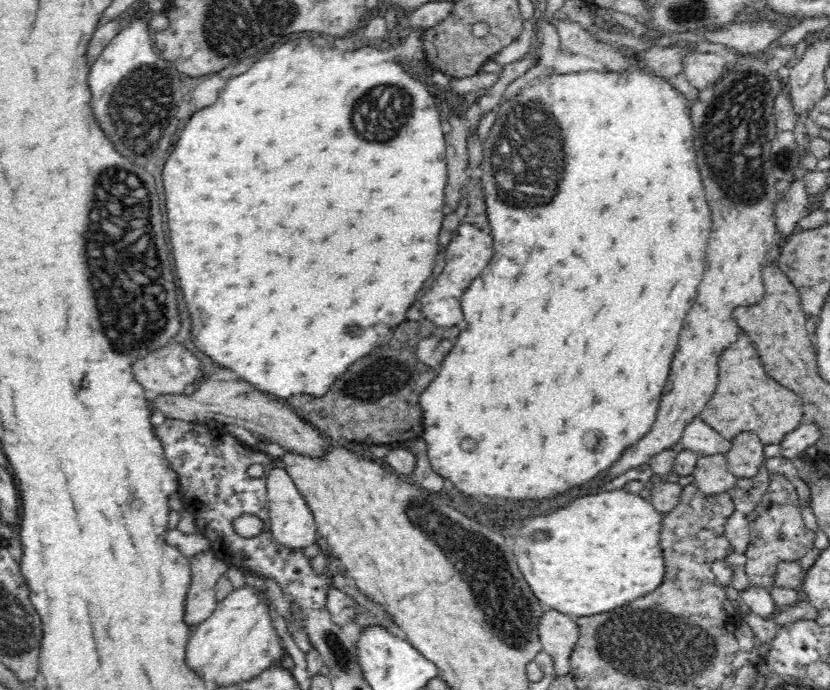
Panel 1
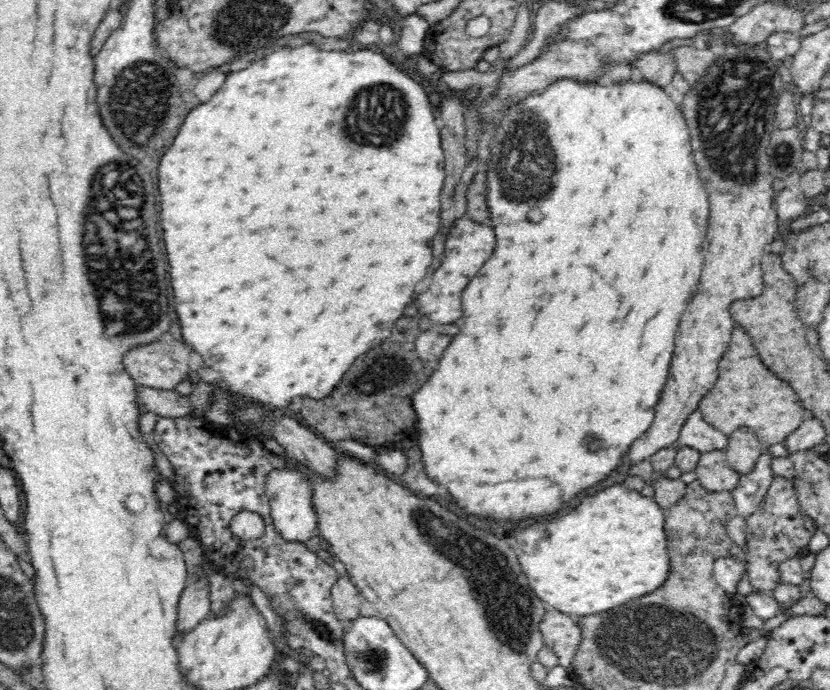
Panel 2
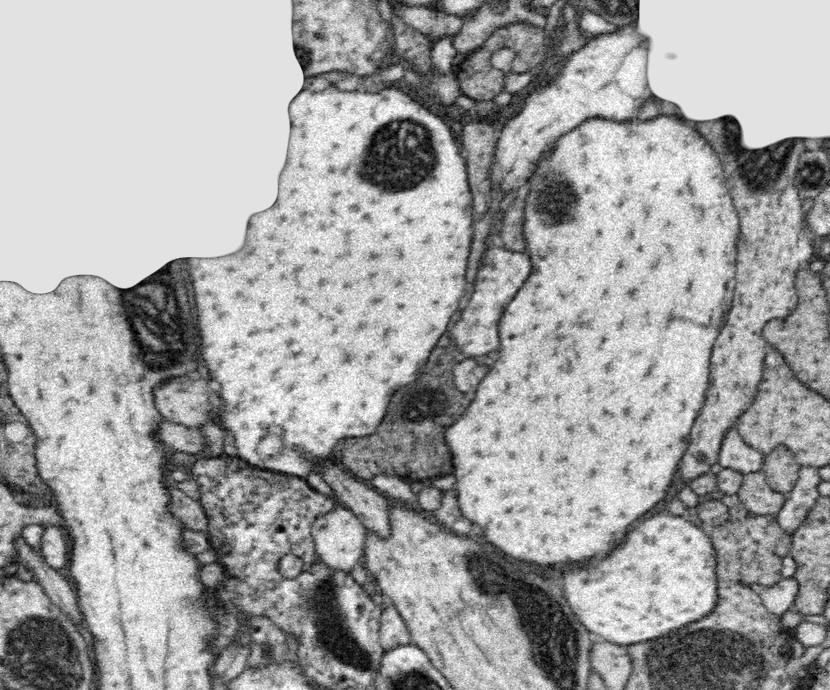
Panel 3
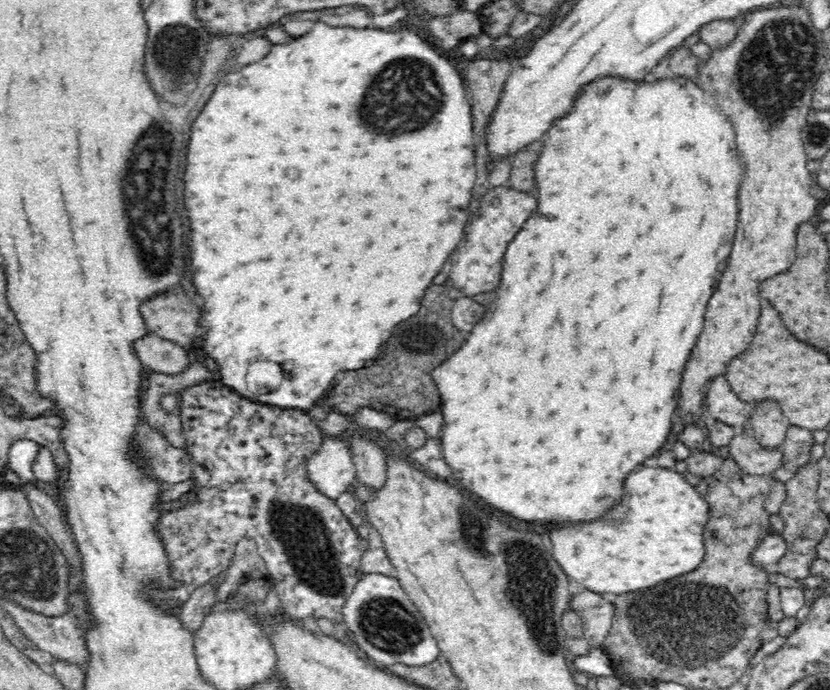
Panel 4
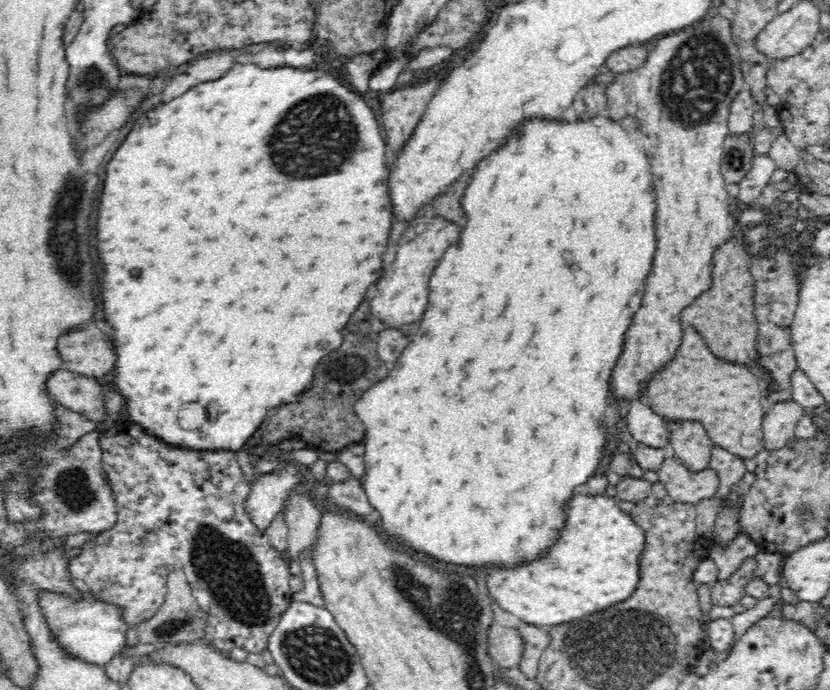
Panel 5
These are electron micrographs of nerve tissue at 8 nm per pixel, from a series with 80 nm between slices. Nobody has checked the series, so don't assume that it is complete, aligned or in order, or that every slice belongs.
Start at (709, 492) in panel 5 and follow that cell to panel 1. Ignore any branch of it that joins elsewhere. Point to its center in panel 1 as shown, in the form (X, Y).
(712, 474)

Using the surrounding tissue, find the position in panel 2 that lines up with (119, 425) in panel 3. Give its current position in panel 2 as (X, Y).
(80, 379)

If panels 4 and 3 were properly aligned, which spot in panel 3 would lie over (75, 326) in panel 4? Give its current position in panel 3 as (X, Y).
(78, 408)

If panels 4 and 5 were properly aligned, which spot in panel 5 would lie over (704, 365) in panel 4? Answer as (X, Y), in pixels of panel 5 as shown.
(630, 394)

